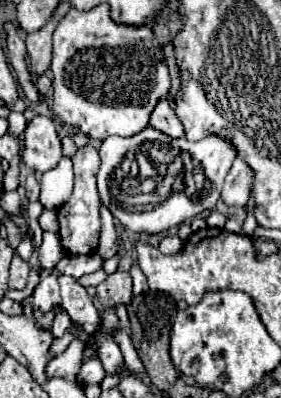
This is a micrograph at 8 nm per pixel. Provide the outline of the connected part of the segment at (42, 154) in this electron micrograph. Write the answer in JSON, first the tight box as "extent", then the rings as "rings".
{"extent":[23,117,61,173],"rings":[[[33,117],[27,121],[27,127],[23,131],[23,161],[29,165],[35,173],[45,173],[49,169],[55,169],[61,161],[61,141],[55,131],[55,123],[51,117]]]}

